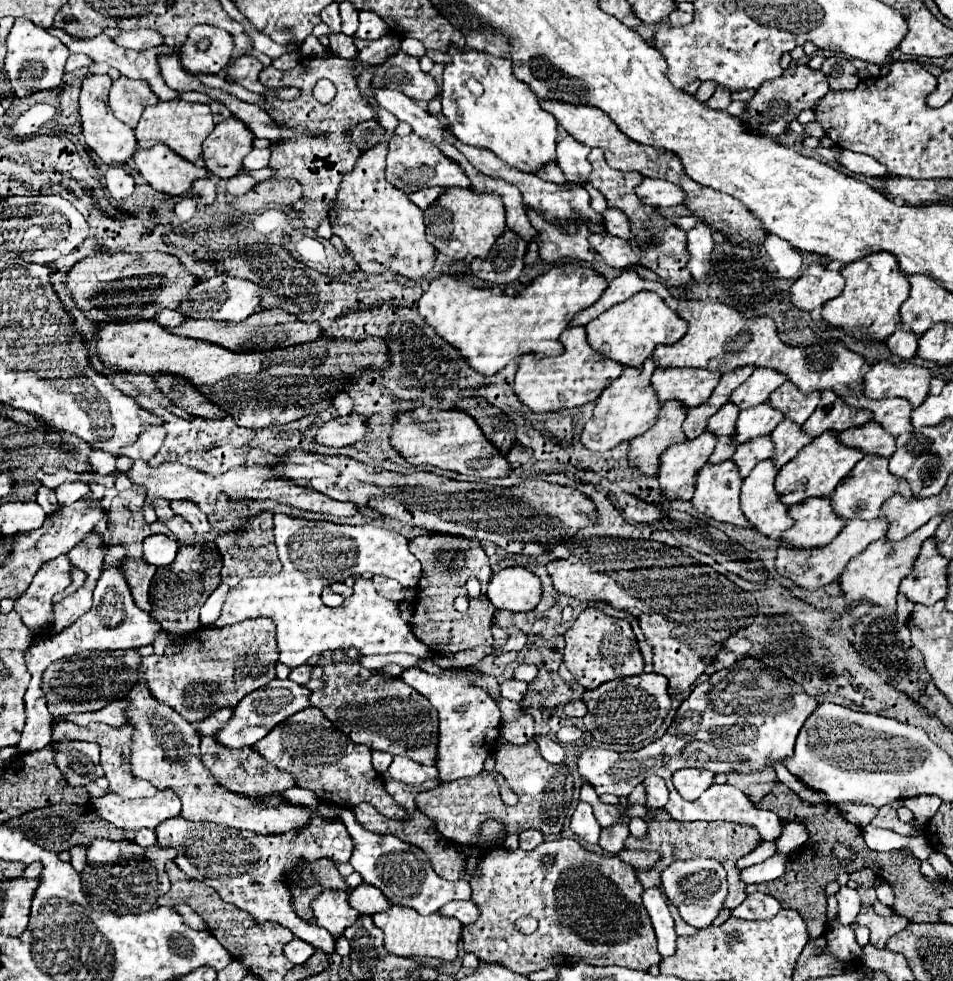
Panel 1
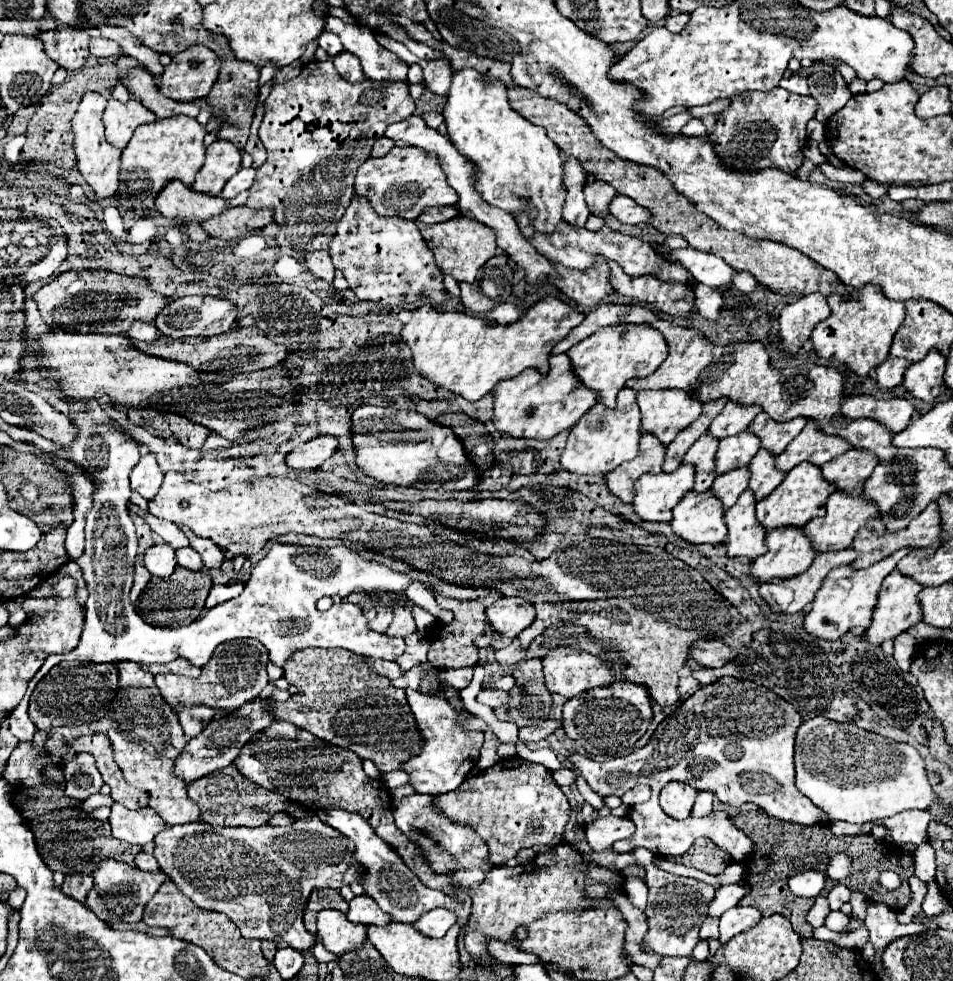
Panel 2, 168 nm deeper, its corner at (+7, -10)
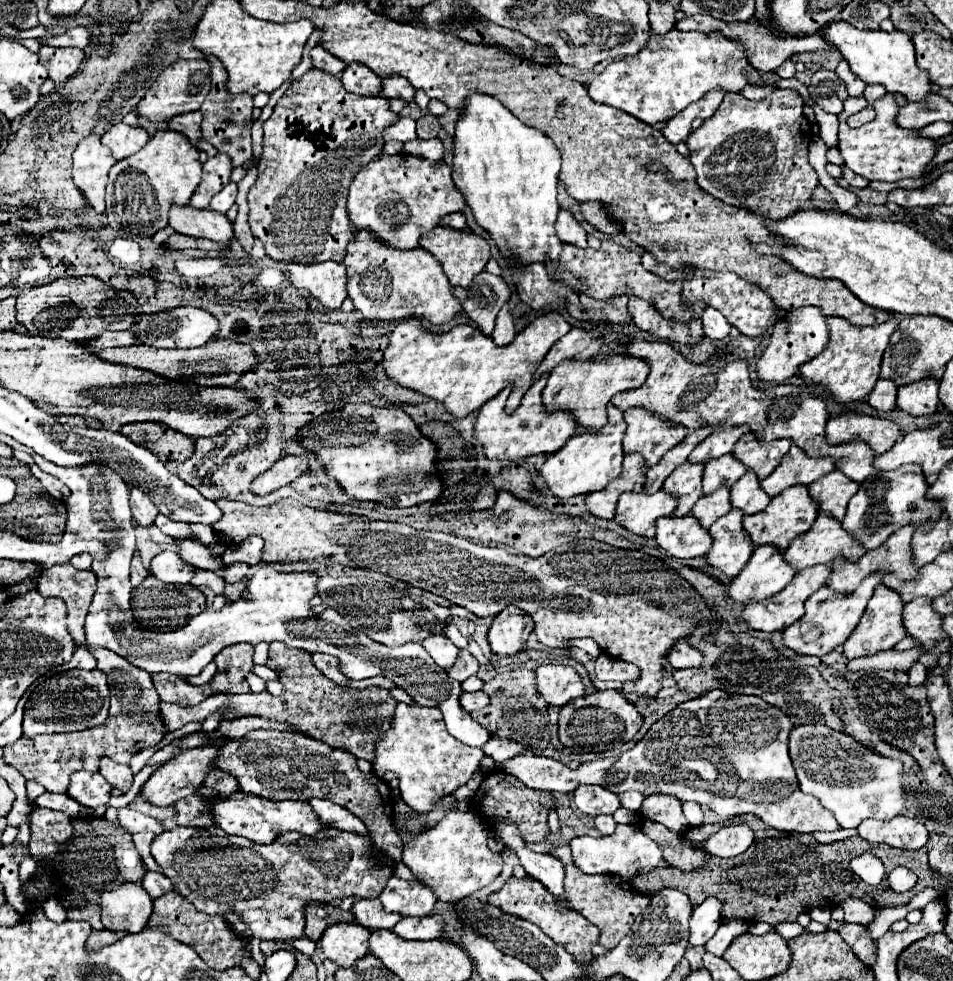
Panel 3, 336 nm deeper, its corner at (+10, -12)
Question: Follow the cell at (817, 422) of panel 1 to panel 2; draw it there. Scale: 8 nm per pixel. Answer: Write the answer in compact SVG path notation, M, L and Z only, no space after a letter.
M807 420L805 428L799 436L779 454L777 466L789 472L793 466L801 462L811 462L823 466L825 462L841 456L851 448L851 442L843 440L843 436L829 436L819 430L817 420Z

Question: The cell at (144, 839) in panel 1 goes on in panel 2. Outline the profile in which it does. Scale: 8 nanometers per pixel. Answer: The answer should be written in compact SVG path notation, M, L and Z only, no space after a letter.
M143 850L135 856L135 866L141 868L141 870L147 870L147 872L159 872L157 860L151 854L145 854Z

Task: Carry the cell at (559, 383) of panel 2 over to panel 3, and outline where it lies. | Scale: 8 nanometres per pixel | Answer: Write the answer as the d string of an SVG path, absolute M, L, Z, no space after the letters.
M546 378L536 380L530 390L524 394L520 406L514 410L512 416L506 416L504 404L510 396L512 388L504 390L504 394L498 394L492 398L492 402L486 402L478 410L474 436L484 448L484 456L490 460L522 460L528 456L538 454L554 454L558 452L564 442L568 442L574 434L576 422L572 422L570 414L546 414L542 408L542 390L546 386Z

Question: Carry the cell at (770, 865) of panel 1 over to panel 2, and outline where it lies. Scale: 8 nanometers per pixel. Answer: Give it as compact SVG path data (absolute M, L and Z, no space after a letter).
M727 884L721 886L715 894L715 900L711 902L709 908L709 916L721 916L725 910L729 910L731 906L735 906L747 892L751 892L751 884Z

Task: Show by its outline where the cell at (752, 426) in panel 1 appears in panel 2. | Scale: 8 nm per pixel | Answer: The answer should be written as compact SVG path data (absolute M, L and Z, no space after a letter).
M743 430L735 436L727 436L725 440L719 442L717 468L715 468L717 474L729 472L739 466L747 466L759 448L761 448L761 440L751 430Z

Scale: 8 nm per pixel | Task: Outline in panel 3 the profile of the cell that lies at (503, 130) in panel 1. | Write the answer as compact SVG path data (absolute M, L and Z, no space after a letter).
M470 94L464 112L456 124L454 136L454 164L452 164L452 180L456 190L464 196L466 204L472 208L478 226L482 226L492 240L500 254L516 266L528 266L534 262L550 260L556 266L562 242L556 238L554 222L558 216L558 202L556 202L556 188L558 188L558 172L560 172L560 154L552 140L544 136L544 132L536 128L528 128L522 124L508 108L504 108L496 98Z

